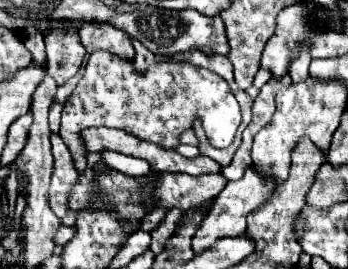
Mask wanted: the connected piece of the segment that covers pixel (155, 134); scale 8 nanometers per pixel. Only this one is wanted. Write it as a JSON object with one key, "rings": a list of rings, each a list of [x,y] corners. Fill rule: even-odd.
{"rings":[[[94,52],[88,58],[82,80],[64,104],[60,136],[72,154],[76,172],[82,174],[88,156],[86,146],[82,146],[84,128],[120,128],[162,148],[176,148],[180,144],[180,134],[192,128],[194,118],[202,122],[208,141],[215,148],[226,148],[234,140],[240,124],[240,106],[226,80],[218,74],[190,64],[162,62],[150,66],[146,76],[140,76],[134,72],[132,62],[120,60],[110,52]]]}

